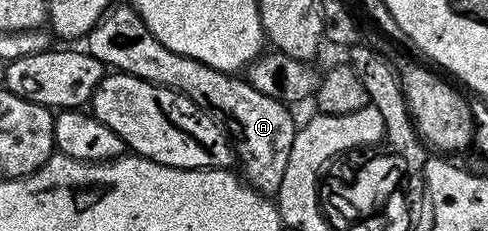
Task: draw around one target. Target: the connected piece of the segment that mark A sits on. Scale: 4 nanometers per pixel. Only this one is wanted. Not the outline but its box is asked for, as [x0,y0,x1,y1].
[87,16,299,196]

